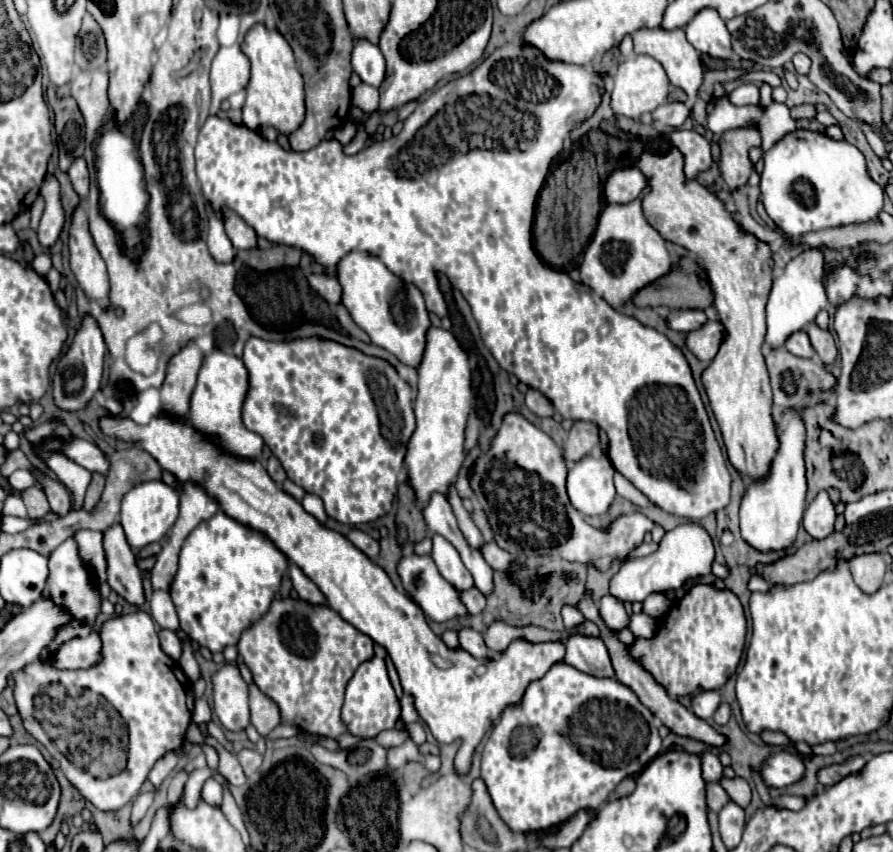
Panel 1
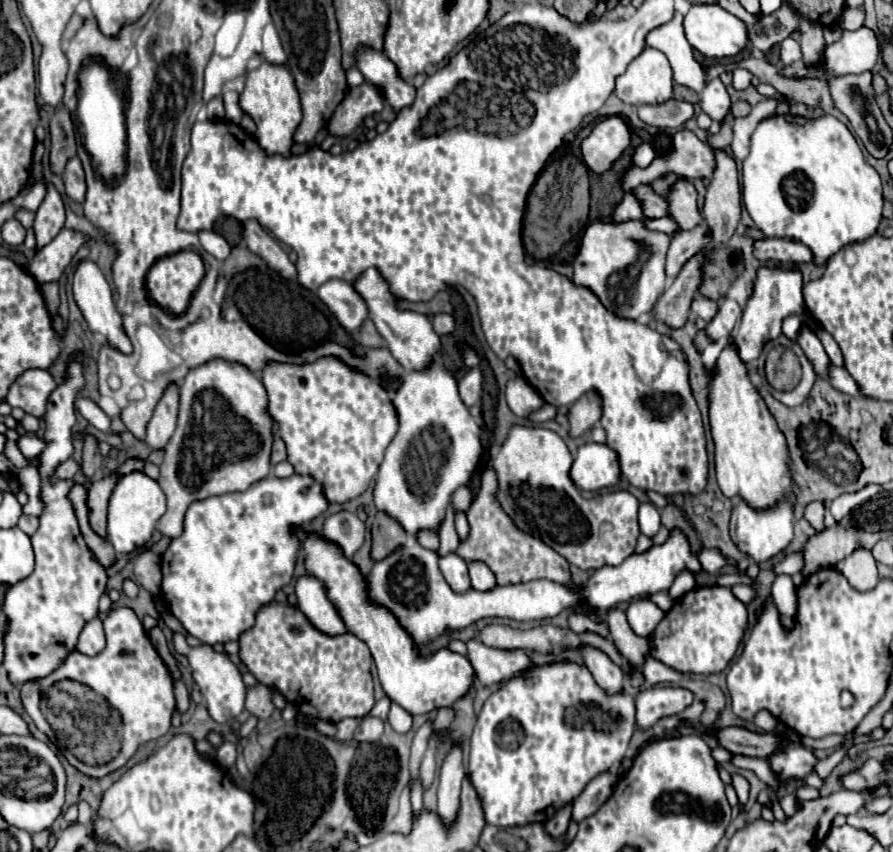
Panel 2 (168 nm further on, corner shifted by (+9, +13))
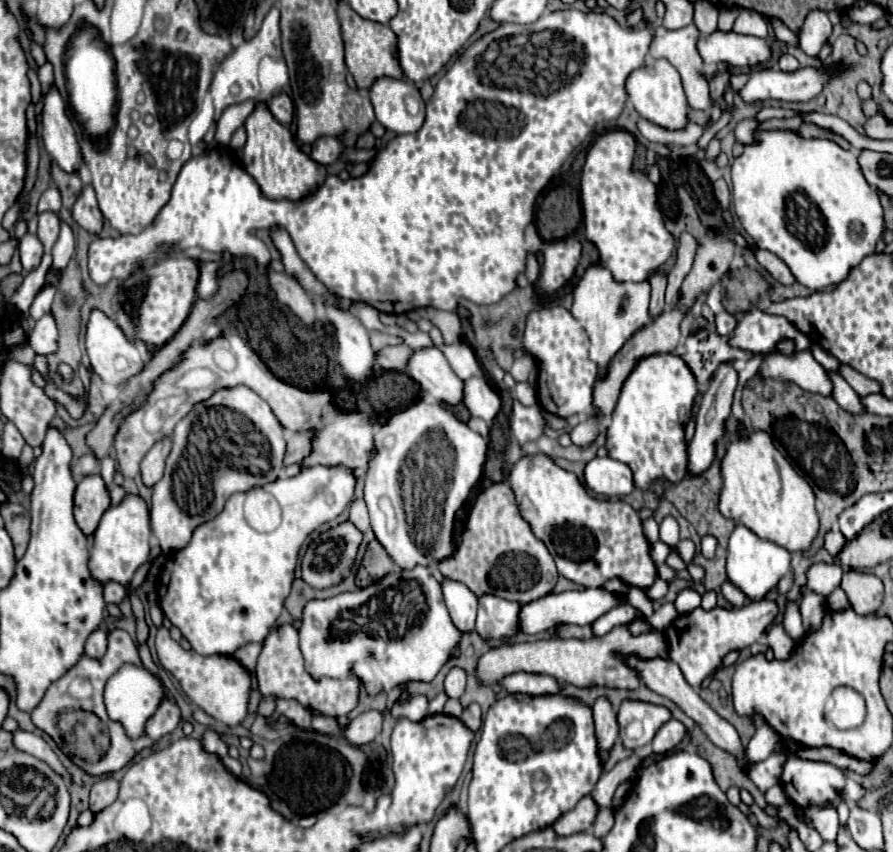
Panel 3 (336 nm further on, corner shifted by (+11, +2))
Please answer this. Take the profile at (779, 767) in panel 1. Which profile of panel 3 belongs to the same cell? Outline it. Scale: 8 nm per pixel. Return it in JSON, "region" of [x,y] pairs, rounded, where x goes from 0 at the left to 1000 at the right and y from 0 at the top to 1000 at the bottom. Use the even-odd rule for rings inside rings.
{"region":[[[884,888],[877,898],[877,907],[875,907],[875,919],[877,919],[877,928],[879,933],[895,947],[908,947],[908,945],[917,945],[919,940],[933,938],[937,928],[944,928],[946,940],[960,940],[966,935],[969,926],[957,919],[944,903],[931,898],[931,896],[915,896],[915,893],[901,893],[901,891],[892,891],[892,888]]]}

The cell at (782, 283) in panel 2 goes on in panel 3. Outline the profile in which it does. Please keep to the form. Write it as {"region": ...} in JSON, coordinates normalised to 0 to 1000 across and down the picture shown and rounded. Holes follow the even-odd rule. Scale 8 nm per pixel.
{"region":[[[807,426],[805,433],[801,435],[789,464],[785,466],[785,480],[781,485],[778,513],[772,518],[772,553],[774,555],[783,558],[785,553],[789,553],[801,536],[801,520],[812,511],[814,494],[819,489],[819,473],[821,473],[821,461],[825,454],[825,442],[828,442],[828,438],[821,433],[819,426]]]}

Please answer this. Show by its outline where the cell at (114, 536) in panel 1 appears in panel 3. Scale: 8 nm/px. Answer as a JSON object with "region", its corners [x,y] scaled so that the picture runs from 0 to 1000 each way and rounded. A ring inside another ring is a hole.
{"region":[[[100,558],[84,574],[84,609],[95,628],[104,628],[118,597],[124,595],[124,583],[113,558]]]}

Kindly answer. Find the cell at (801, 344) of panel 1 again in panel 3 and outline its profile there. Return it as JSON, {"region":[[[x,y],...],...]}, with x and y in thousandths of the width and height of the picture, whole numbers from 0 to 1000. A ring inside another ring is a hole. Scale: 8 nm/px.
{"region":[[[926,435],[928,447],[933,450],[933,459],[931,466],[951,485],[964,485],[964,473],[962,473],[962,464],[951,454],[951,450],[946,450],[946,445],[942,445],[942,440],[937,440],[935,435]]]}

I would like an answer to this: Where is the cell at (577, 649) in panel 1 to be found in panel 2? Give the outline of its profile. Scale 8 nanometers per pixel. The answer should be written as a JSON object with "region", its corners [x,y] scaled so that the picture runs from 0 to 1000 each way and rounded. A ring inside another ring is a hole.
{"region":[[[653,758],[653,761],[648,761],[648,765],[651,765],[653,775],[655,775],[655,782],[664,791],[666,800],[680,815],[689,815],[689,812],[698,810],[698,796],[700,793],[695,789],[695,784],[682,775],[680,768],[675,768],[673,763],[662,761],[662,758]]]}

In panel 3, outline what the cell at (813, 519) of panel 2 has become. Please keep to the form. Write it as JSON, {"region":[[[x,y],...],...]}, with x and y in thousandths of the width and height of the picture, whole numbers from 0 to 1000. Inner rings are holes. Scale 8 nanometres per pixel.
{"region":[[[926,623],[926,626],[924,626],[924,635],[922,635],[922,644],[928,647],[931,654],[935,654],[937,647],[942,647],[942,642],[946,642],[946,637],[948,637],[948,633],[946,633],[942,626],[937,626],[937,623]]]}

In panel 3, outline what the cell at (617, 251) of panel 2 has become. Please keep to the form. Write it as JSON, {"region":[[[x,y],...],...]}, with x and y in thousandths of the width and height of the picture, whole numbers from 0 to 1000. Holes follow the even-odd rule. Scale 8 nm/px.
{"region":[[[673,306],[662,309],[657,318],[651,323],[648,332],[642,339],[639,367],[646,377],[657,381],[662,396],[662,417],[671,428],[671,438],[677,435],[677,426],[682,426],[682,421],[698,407],[704,393],[709,393],[713,386],[729,377],[727,353],[729,353],[727,327],[718,332],[691,330]]]}

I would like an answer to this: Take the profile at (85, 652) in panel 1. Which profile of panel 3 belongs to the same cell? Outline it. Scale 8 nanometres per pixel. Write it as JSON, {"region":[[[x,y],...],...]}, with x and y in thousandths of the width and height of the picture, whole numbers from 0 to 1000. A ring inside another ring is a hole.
{"region":[[[115,738],[104,741],[95,755],[95,769],[100,773],[113,773],[118,769],[118,762],[120,762],[120,743]]]}

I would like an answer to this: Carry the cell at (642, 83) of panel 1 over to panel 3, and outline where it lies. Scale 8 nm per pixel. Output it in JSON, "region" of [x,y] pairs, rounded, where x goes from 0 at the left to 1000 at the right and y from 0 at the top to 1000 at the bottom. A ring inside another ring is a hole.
{"region":[[[736,69],[729,79],[716,79],[711,81],[702,97],[700,97],[700,104],[702,104],[702,112],[704,112],[704,119],[709,121],[709,126],[713,128],[713,133],[733,144],[733,147],[740,147],[740,149],[747,149],[747,151],[763,151],[767,149],[769,144],[769,116],[767,116],[767,109],[765,109],[765,102],[763,102],[763,93],[756,83],[756,79],[745,72],[745,69]]]}

